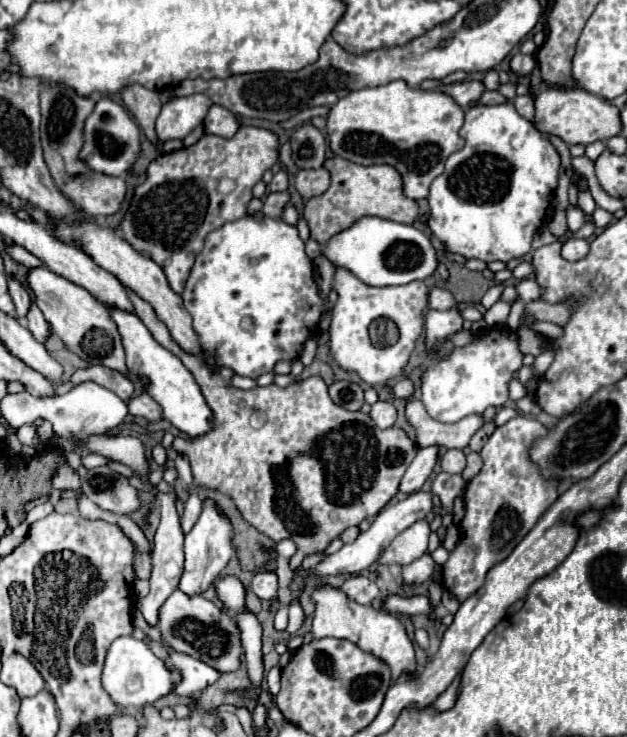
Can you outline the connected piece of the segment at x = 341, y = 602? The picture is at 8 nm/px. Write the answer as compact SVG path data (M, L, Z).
M317 586L311 594L311 600L315 602L315 612L313 612L313 636L315 638L345 638L357 644L361 650L375 654L377 658L385 660L391 666L391 676L393 682L395 678L401 676L401 672L411 672L415 670L415 652L413 644L407 638L405 626L399 622L397 616L377 610L373 606L361 606L355 600L347 600L341 588L333 586Z

